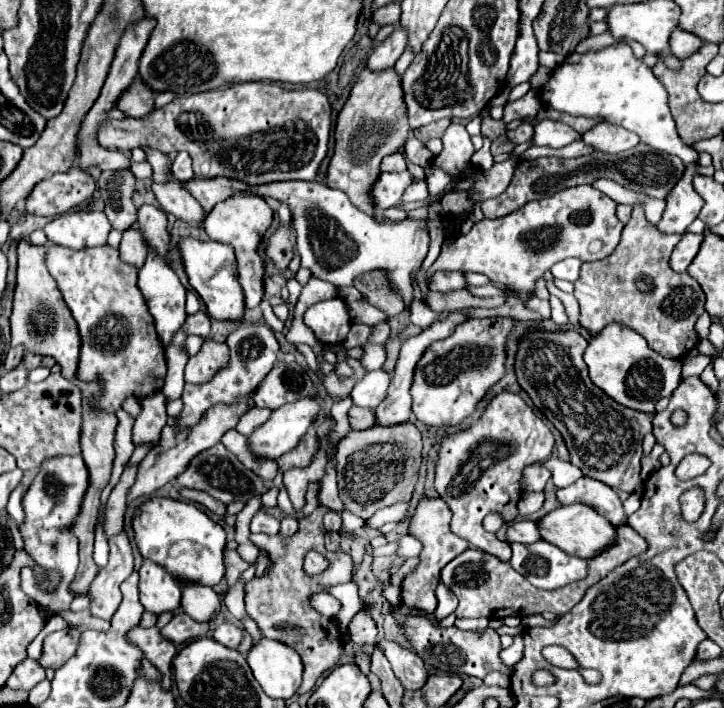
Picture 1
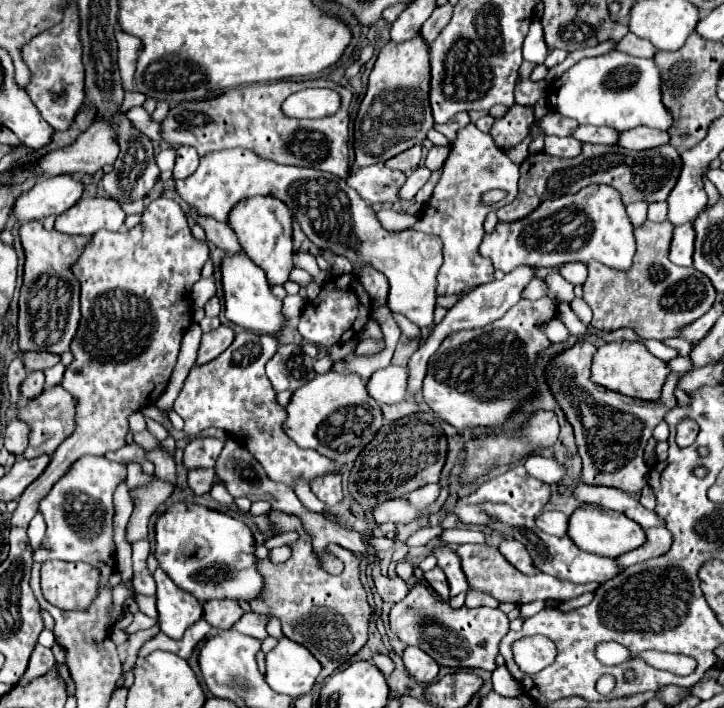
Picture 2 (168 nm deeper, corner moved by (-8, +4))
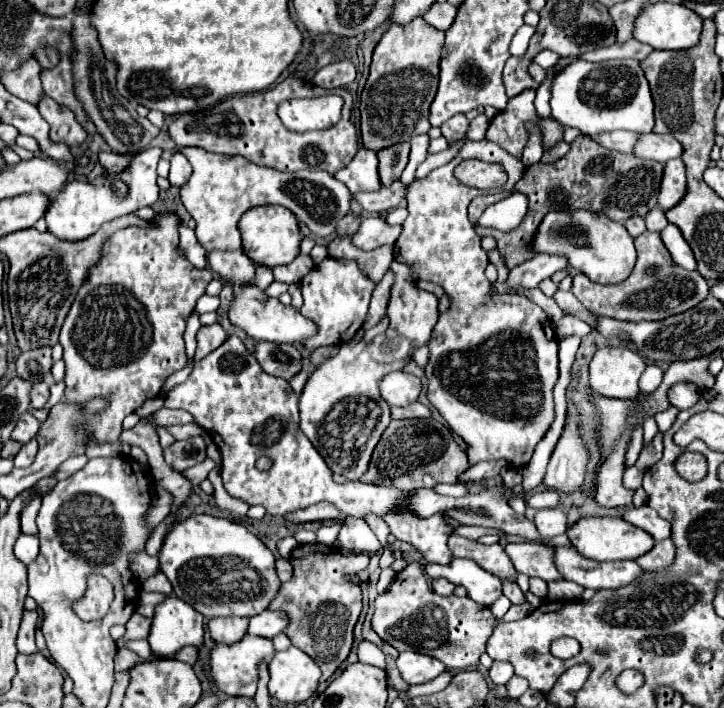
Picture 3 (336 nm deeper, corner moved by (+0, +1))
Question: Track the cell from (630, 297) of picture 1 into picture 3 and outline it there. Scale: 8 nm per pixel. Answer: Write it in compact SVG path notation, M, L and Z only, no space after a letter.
M644 231L640 237L634 239L634 245L638 251L638 261L626 281L616 285L600 285L590 281L584 273L574 275L572 293L588 311L598 317L610 317L618 321L662 321L696 307L708 297L706 279L700 277L698 271L686 271L678 267L666 251L660 233Z

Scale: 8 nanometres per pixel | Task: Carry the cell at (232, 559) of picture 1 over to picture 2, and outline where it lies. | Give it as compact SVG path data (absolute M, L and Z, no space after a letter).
M274 509L270 510L269 516L276 535L298 530L300 538L292 544L292 556L284 564L258 559L258 570L264 576L264 594L256 602L250 602L250 606L254 612L276 616L282 622L284 636L300 642L314 654L322 664L318 678L318 682L322 682L336 668L346 664L368 640L372 608L366 600L366 590L360 584L360 560L354 552L344 550L342 546L326 546L330 554L344 562L344 572L340 576L332 576L322 568L318 554L312 548L312 540L300 526L298 518Z

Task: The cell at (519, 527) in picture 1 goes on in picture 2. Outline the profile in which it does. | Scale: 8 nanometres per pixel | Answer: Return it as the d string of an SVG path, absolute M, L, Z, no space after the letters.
M544 512L536 518L536 524L540 526L540 530L552 536L566 536L568 532L568 516L564 512Z

